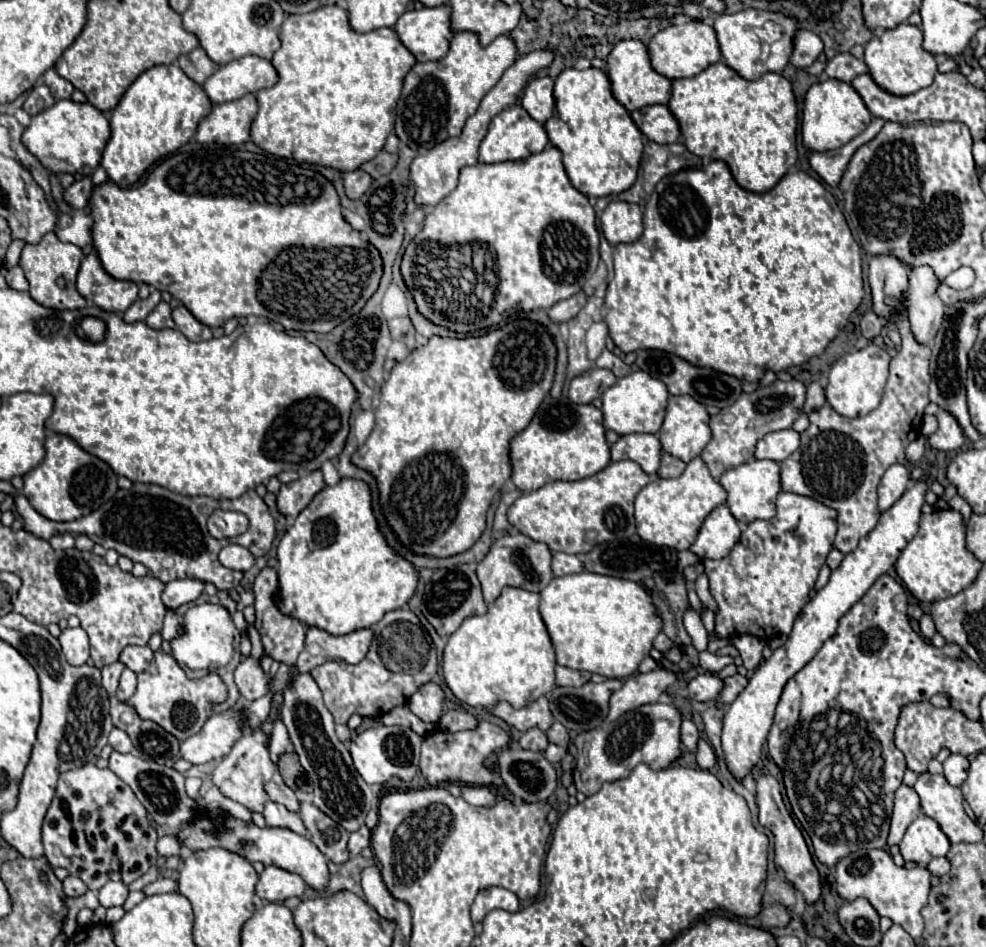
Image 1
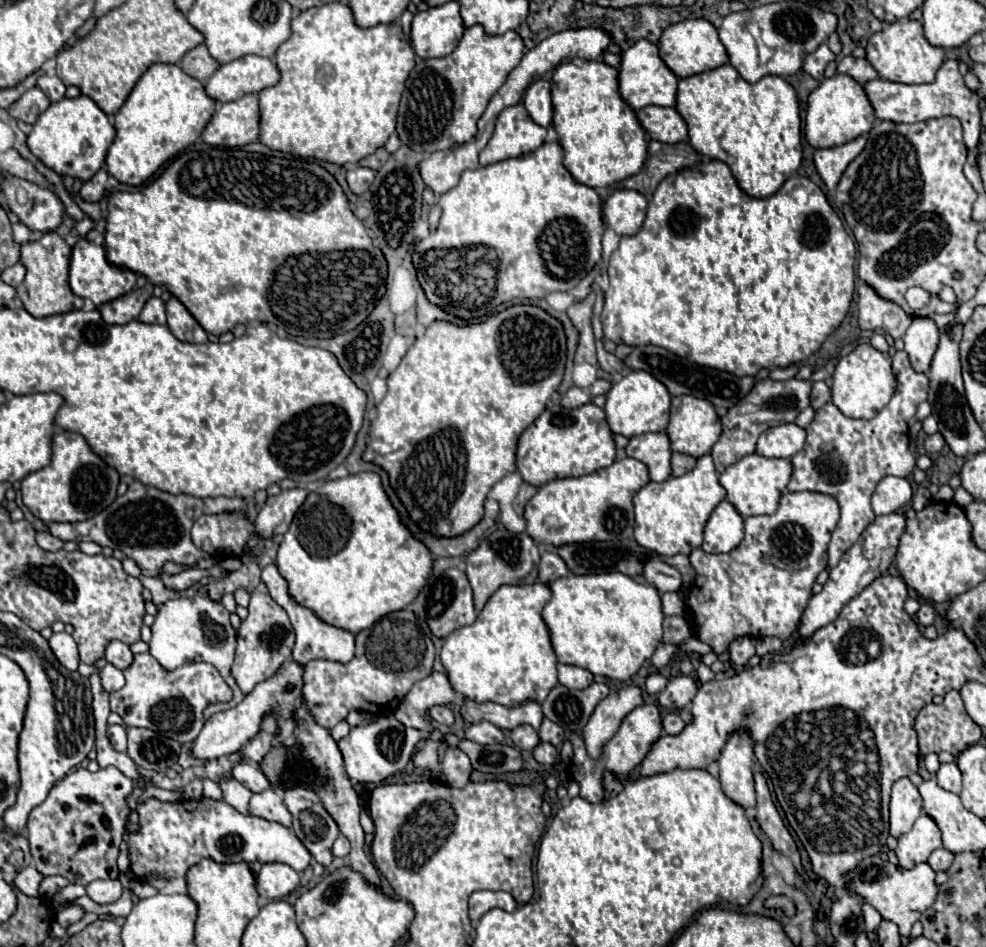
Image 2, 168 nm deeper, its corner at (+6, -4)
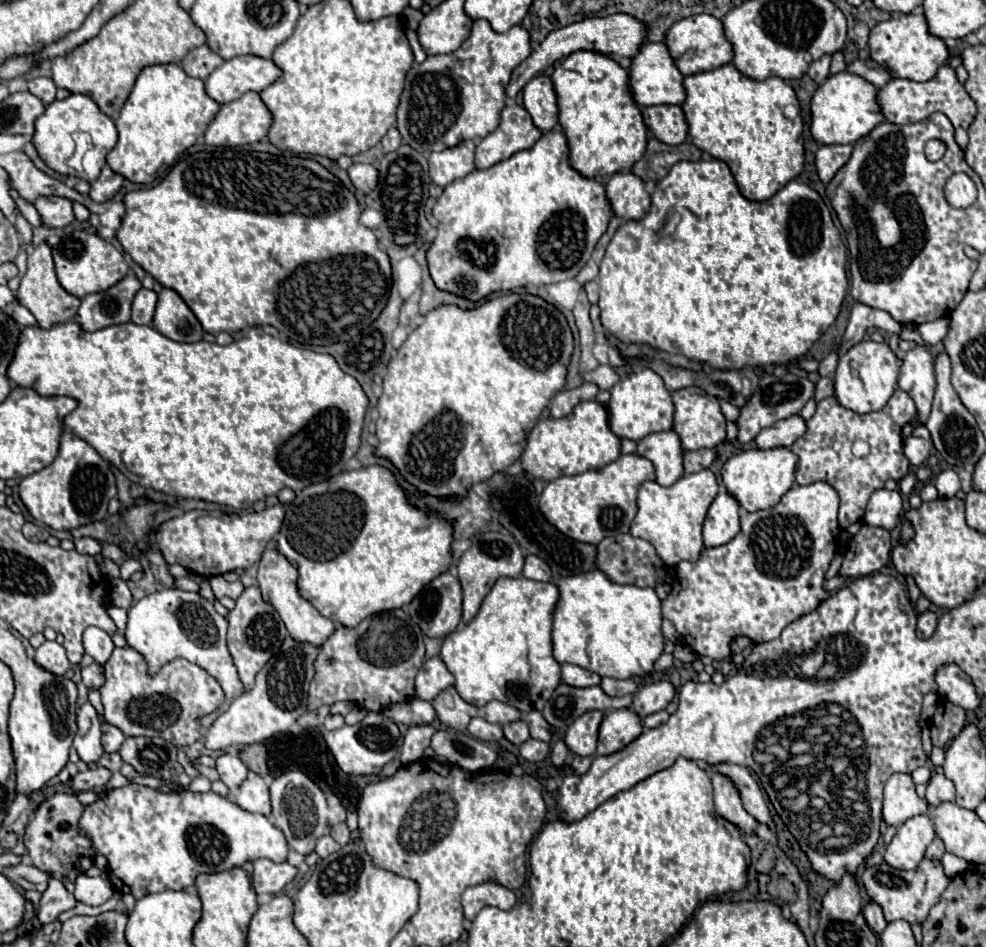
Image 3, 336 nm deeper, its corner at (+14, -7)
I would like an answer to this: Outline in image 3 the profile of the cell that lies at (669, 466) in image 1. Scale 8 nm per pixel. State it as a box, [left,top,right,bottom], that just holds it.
[684,449,714,473]

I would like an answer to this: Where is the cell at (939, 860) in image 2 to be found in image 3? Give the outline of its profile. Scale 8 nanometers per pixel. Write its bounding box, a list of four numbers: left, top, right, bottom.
[926,837,944,861]

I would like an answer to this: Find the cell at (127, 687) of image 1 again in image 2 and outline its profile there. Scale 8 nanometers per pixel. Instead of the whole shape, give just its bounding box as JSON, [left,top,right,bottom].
[100,664,124,692]

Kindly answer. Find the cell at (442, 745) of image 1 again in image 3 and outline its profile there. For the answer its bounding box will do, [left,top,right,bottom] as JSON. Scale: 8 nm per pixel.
[468,717,504,743]

